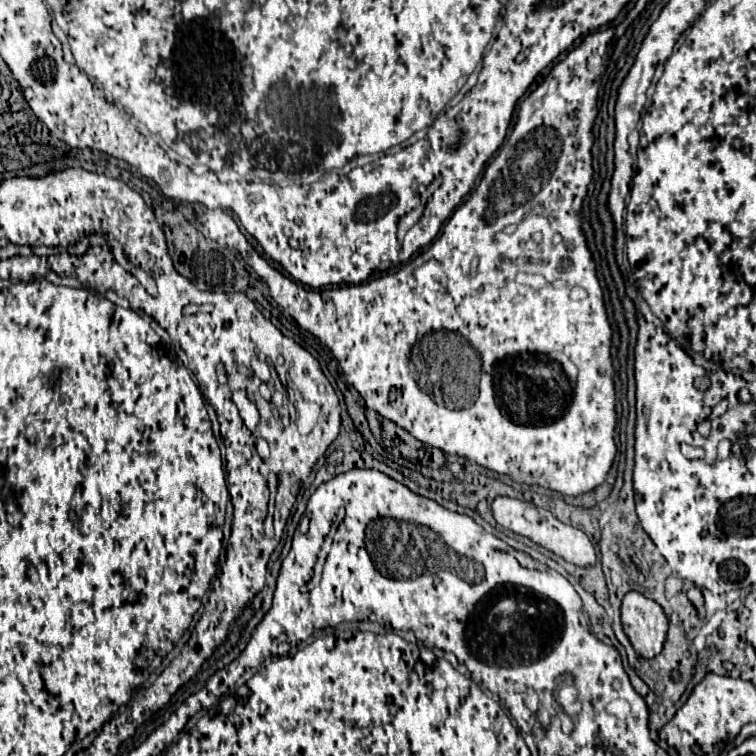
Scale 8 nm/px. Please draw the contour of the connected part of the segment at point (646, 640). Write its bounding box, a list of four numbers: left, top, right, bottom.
[622,591,668,659]

